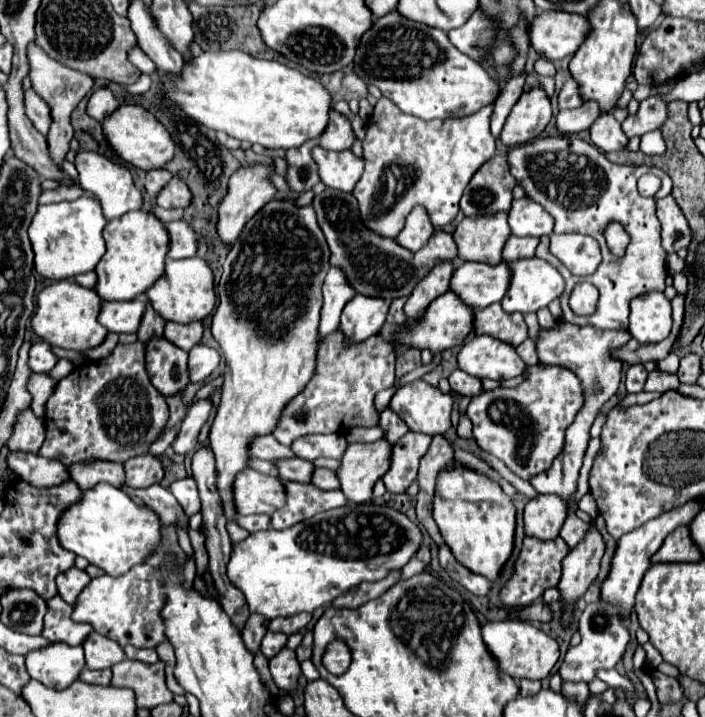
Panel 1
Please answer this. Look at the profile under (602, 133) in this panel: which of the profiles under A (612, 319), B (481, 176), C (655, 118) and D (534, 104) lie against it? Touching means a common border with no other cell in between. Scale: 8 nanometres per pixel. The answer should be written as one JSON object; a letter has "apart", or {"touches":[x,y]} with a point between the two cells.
{"A":{"touches":[595,145]},"B":"apart","C":{"touches":[623,131]},"D":"apart"}

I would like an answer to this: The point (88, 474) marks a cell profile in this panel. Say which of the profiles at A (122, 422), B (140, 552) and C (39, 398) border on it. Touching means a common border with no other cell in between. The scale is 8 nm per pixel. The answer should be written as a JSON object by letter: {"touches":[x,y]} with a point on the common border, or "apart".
{"A":{"touches":[96,458]},"B":{"touches":[99,482]},"C":"apart"}

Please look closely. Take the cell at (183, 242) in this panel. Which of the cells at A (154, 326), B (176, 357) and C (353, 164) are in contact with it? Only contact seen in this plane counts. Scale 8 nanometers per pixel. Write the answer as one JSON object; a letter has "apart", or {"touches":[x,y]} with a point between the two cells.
{"A":"apart","B":"apart","C":"apart"}

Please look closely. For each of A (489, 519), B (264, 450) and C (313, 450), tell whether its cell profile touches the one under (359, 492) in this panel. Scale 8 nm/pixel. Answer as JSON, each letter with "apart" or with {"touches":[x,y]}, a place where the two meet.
{"A":"apart","B":"apart","C":{"touches":[344,452]}}

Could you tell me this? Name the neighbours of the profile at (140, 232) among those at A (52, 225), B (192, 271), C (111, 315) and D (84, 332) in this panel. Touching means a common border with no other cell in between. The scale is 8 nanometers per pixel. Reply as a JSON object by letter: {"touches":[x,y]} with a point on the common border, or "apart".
{"A":{"touches":[105,245]},"B":{"touches":[159,276]},"C":{"touches":[123,300]},"D":{"touches":[98,294]}}

